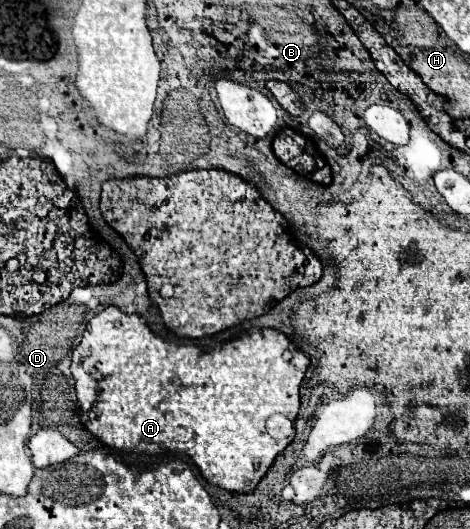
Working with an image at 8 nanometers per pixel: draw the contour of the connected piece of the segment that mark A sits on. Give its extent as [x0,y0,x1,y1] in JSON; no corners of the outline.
[72,306,310,492]

